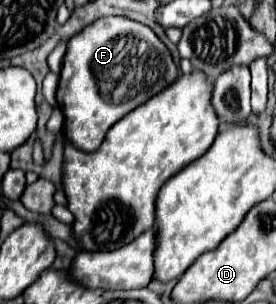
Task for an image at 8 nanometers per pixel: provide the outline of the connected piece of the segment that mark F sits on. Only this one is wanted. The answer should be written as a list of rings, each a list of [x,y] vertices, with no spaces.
[[[102,17],[92,25],[84,27],[66,43],[66,55],[62,61],[60,83],[58,83],[58,105],[64,115],[64,145],[72,143],[76,149],[90,153],[96,151],[110,129],[118,119],[146,103],[150,97],[158,95],[166,87],[170,87],[178,77],[178,67],[172,61],[168,47],[156,37],[156,33],[128,17]]]

